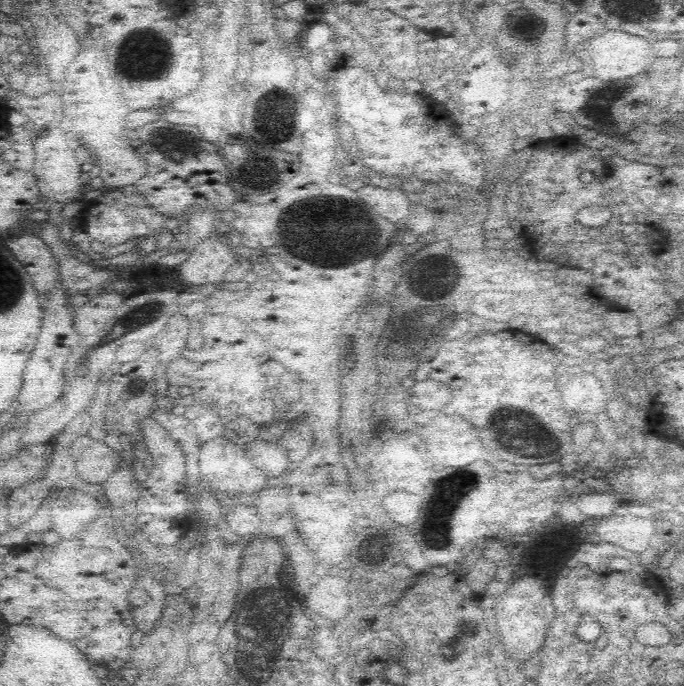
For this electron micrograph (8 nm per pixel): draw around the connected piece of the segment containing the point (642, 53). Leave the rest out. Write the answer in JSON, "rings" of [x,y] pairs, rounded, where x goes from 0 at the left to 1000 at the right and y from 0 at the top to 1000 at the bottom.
{"rings":[[[892,44],[868,55],[863,70],[874,117],[912,117],[944,105],[956,82],[950,60],[909,44]]]}

